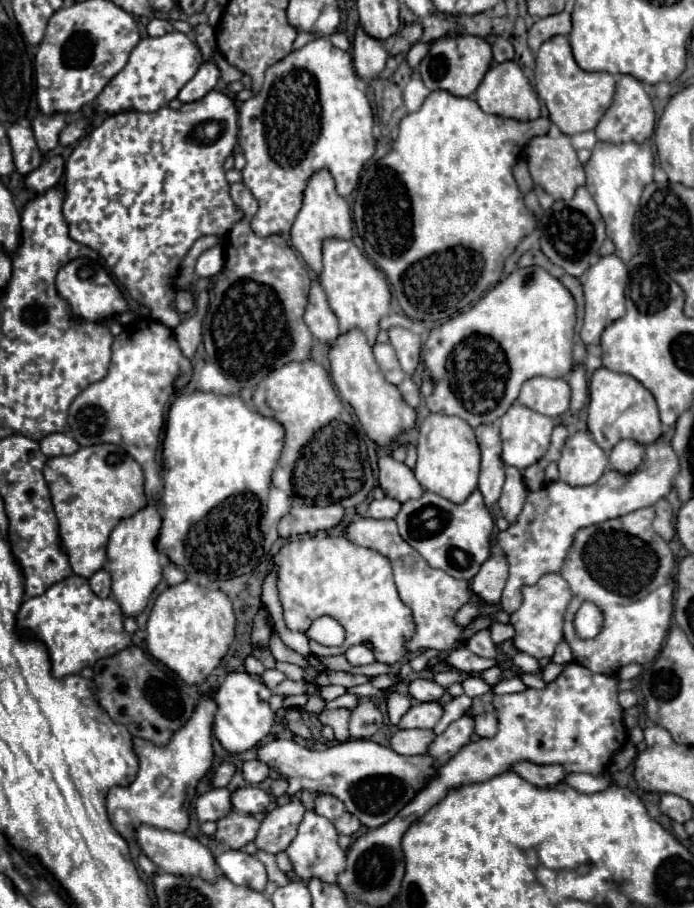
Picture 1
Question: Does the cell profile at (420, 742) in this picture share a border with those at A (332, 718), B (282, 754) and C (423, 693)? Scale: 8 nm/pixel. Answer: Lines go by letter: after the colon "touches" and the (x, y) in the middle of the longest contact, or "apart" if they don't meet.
A: apart
B: touches (404, 754)
C: apart

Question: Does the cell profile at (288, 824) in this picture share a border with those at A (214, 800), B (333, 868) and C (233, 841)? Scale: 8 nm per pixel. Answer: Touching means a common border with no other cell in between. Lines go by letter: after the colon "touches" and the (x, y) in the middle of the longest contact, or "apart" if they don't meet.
A: apart
B: touches (296, 831)
C: touches (257, 830)

